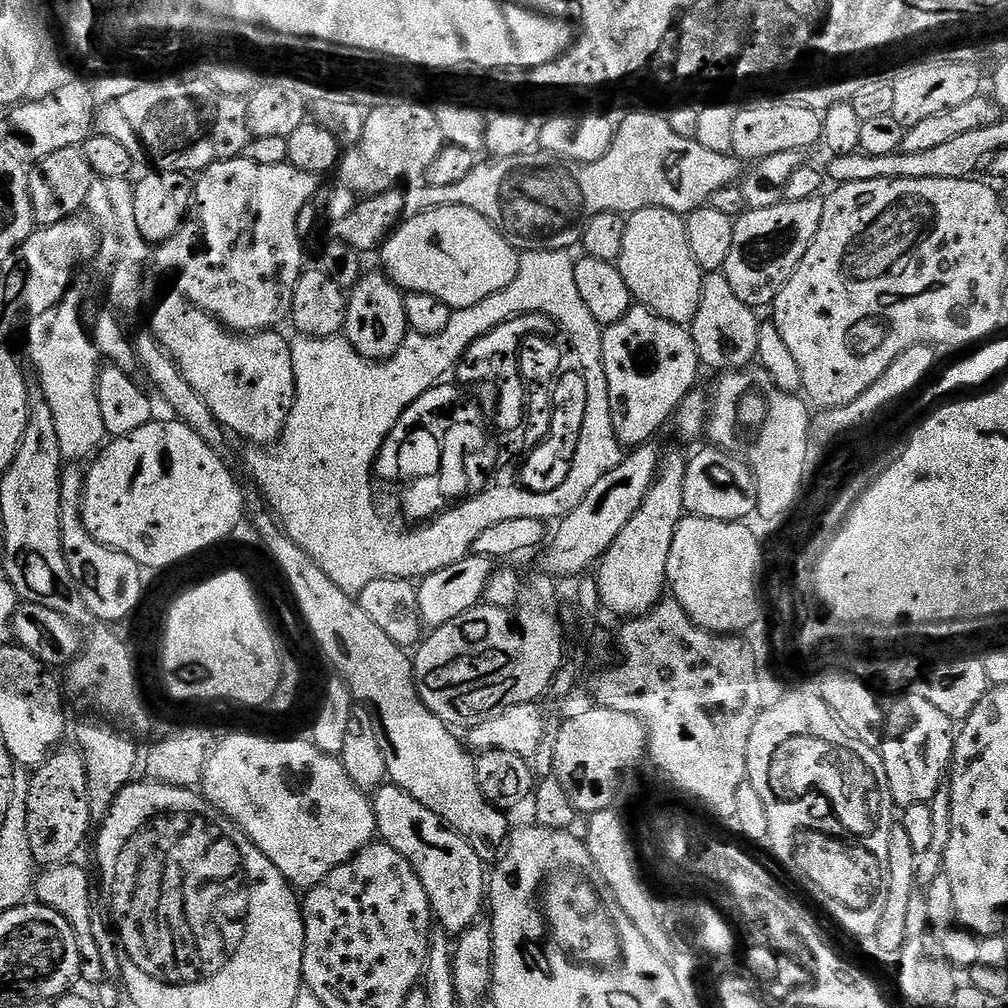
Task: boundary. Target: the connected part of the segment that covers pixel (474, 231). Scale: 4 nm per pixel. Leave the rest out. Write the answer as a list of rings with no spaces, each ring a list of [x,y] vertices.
[[[442,206],[411,216],[384,241],[379,249],[379,256],[384,263],[382,265],[384,275],[397,288],[405,293],[434,294],[434,298],[446,302],[446,306],[450,306],[453,310],[478,306],[482,298],[490,298],[490,294],[498,294],[498,290],[506,290],[506,286],[514,282],[514,274],[518,274],[520,265],[520,252],[513,248],[510,241],[493,224],[486,222],[482,214],[474,214],[474,210],[466,210],[466,206]]]

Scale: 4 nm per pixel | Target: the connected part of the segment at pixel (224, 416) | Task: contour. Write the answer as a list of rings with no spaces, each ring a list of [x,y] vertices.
[[[169,291],[169,296],[164,296],[156,304],[156,309],[152,312],[152,325],[150,331],[155,336],[157,342],[170,354],[170,358],[174,358],[174,362],[178,366],[178,370],[182,370],[182,378],[186,378],[186,382],[190,382],[190,386],[194,386],[194,390],[202,397],[202,402],[206,402],[206,406],[210,406],[210,410],[214,414],[214,418],[218,418],[220,425],[229,433],[237,432],[242,439],[248,440],[252,446],[271,446],[279,440],[286,418],[290,418],[290,410],[292,403],[296,397],[296,383],[294,382],[294,362],[292,361],[292,345],[289,337],[279,336],[281,333],[276,330],[266,332],[253,332],[251,334],[237,334],[230,328],[224,327],[220,321],[216,320],[208,312],[203,312],[198,306],[194,306],[186,297],[181,296],[179,292]]]

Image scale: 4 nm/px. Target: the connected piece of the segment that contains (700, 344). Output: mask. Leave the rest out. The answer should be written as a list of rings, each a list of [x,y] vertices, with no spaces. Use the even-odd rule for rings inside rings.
[[[723,271],[709,272],[702,282],[702,298],[698,306],[698,314],[692,319],[690,331],[694,338],[694,346],[700,355],[700,363],[705,369],[720,368],[719,370],[735,370],[737,368],[749,367],[756,360],[756,351],[758,350],[758,330],[761,321],[756,320],[757,313],[746,302],[738,299],[738,294],[726,282]]]

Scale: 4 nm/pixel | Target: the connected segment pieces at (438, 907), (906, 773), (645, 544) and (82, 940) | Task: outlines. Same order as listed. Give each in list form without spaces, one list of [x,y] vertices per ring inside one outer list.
[[[391,782],[376,789],[371,797],[371,802],[376,815],[376,831],[379,839],[383,843],[394,846],[394,850],[398,850],[398,854],[402,854],[408,859],[410,866],[414,866],[428,895],[435,923],[448,934],[462,933],[476,924],[481,917],[479,916],[480,907],[483,909],[486,904],[486,864],[485,861],[478,858],[478,854],[474,854],[474,850],[468,845],[467,840],[459,836],[453,828],[449,828],[443,820],[440,820],[438,814],[426,810],[426,806],[422,806],[422,802],[418,802],[418,798],[406,794]]]
[[[904,694],[897,700],[900,701],[893,708],[887,709],[884,738],[878,751],[886,766],[892,803],[906,809],[915,804],[930,804],[934,794],[938,794],[952,763],[956,738],[954,721],[932,703],[926,702],[926,698],[919,694]]]
[[[663,453],[660,471],[657,472],[656,480],[650,486],[646,498],[642,498],[638,514],[634,514],[634,518],[630,518],[630,522],[622,526],[622,534],[614,538],[612,545],[598,561],[600,574],[596,576],[596,585],[600,590],[601,605],[607,611],[609,608],[619,618],[644,616],[665,595],[670,542],[674,542],[674,530],[686,515],[684,487],[687,469],[688,460],[682,453]]]
[[[76,862],[45,867],[35,877],[34,896],[39,903],[58,914],[62,914],[62,918],[66,918],[66,922],[70,922],[70,930],[74,930],[74,938],[78,942],[80,980],[83,983],[88,983],[89,986],[101,984],[106,977],[90,922],[90,914],[94,910],[94,904],[92,904],[92,880],[88,877],[87,870],[79,868]]]

